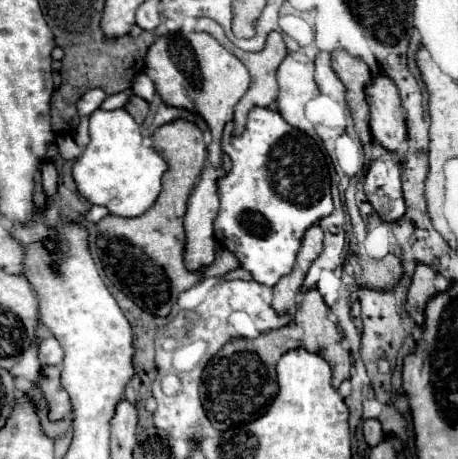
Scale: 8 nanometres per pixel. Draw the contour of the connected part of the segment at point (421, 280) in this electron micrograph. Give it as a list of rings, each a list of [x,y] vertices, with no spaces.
[[[417,263],[413,281],[411,281],[409,293],[407,293],[407,305],[405,305],[407,313],[415,319],[417,325],[423,325],[425,303],[437,293],[433,279],[435,279],[435,271],[431,267],[427,267],[425,263]]]

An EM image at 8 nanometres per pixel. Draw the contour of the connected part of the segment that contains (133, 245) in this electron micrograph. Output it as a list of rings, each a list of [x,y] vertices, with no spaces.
[[[175,119],[155,129],[153,133],[155,151],[167,161],[167,171],[163,175],[163,191],[155,205],[135,219],[123,219],[117,215],[107,215],[97,223],[97,249],[109,281],[133,299],[141,309],[153,315],[169,315],[171,307],[177,303],[177,295],[193,287],[203,277],[223,277],[227,271],[237,269],[239,261],[233,253],[219,249],[215,263],[201,271],[189,273],[183,265],[183,215],[187,211],[187,199],[203,171],[207,159],[207,145],[203,141],[203,131],[185,119]]]

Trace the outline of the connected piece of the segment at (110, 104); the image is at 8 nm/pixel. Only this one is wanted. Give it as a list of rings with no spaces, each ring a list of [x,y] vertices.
[[[132,89],[123,91],[121,93],[108,96],[105,101],[101,104],[100,109],[113,110],[117,108],[123,108],[125,104],[130,100],[133,95]]]

